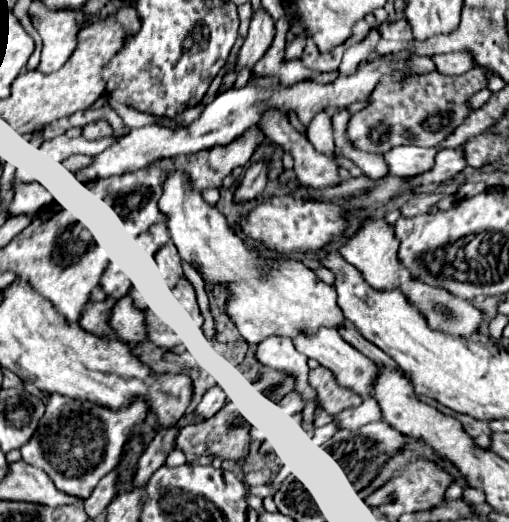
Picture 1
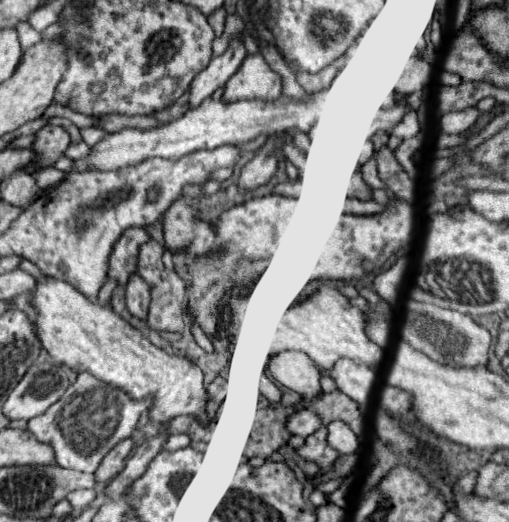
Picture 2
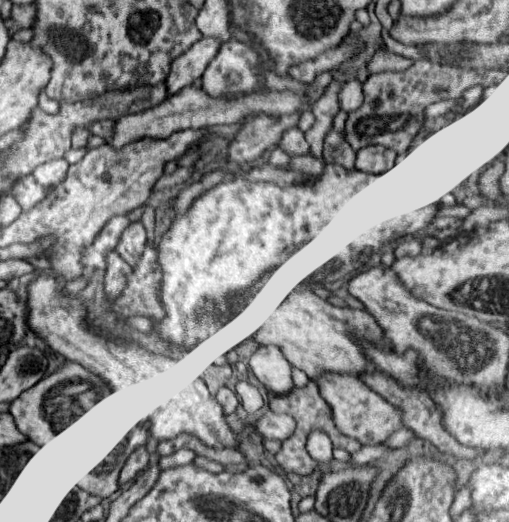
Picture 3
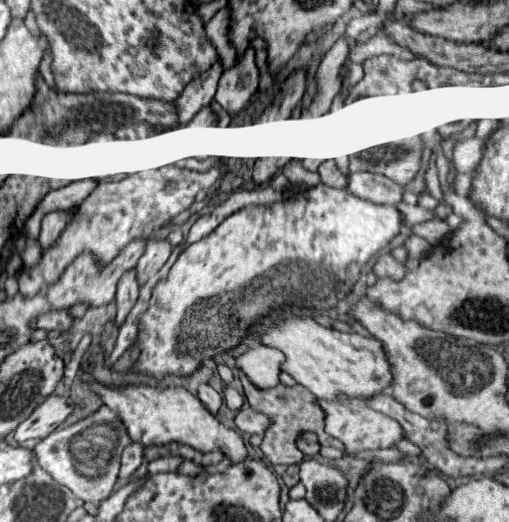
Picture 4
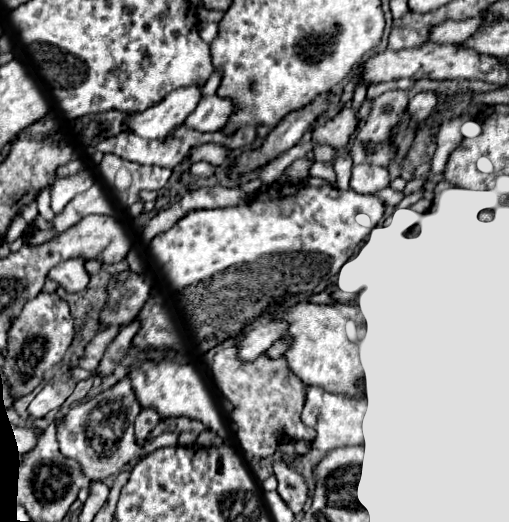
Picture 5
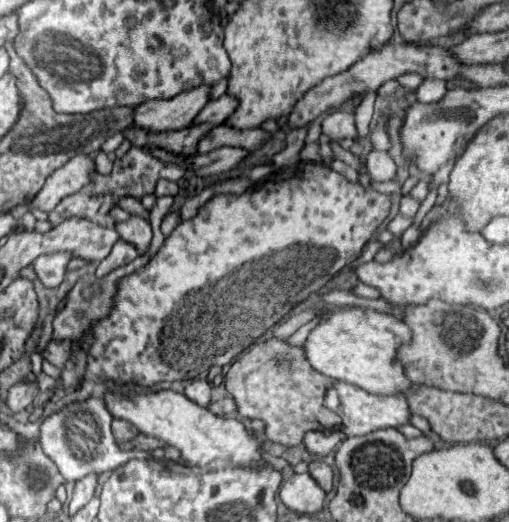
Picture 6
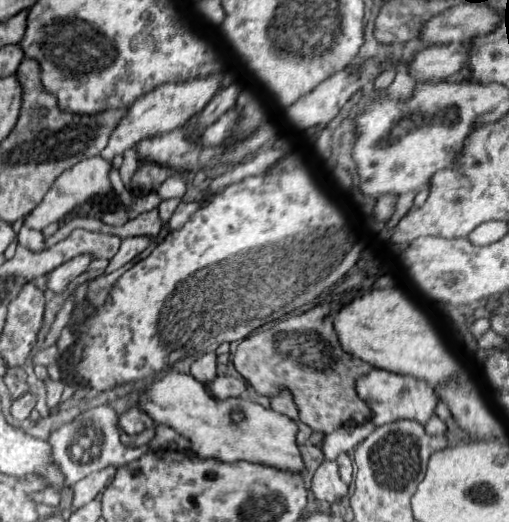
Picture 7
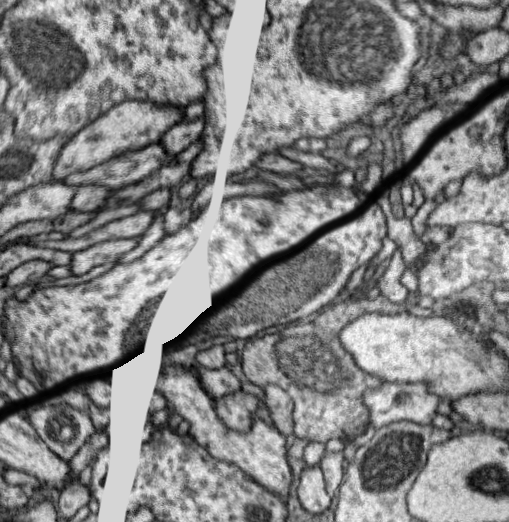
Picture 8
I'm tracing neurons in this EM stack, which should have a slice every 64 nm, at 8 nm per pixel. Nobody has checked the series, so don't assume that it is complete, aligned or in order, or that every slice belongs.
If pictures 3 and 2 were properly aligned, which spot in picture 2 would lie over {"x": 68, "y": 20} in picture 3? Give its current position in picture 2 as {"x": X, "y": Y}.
{"x": 78, "y": 32}

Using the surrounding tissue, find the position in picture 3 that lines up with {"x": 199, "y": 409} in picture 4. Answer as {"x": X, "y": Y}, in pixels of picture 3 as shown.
{"x": 211, "y": 408}

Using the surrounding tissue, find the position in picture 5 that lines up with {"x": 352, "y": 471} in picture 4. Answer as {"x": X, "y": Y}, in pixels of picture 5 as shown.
{"x": 324, "y": 466}

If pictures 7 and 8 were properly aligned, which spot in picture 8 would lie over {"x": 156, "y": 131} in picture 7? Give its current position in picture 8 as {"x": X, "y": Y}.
{"x": 137, "y": 144}

